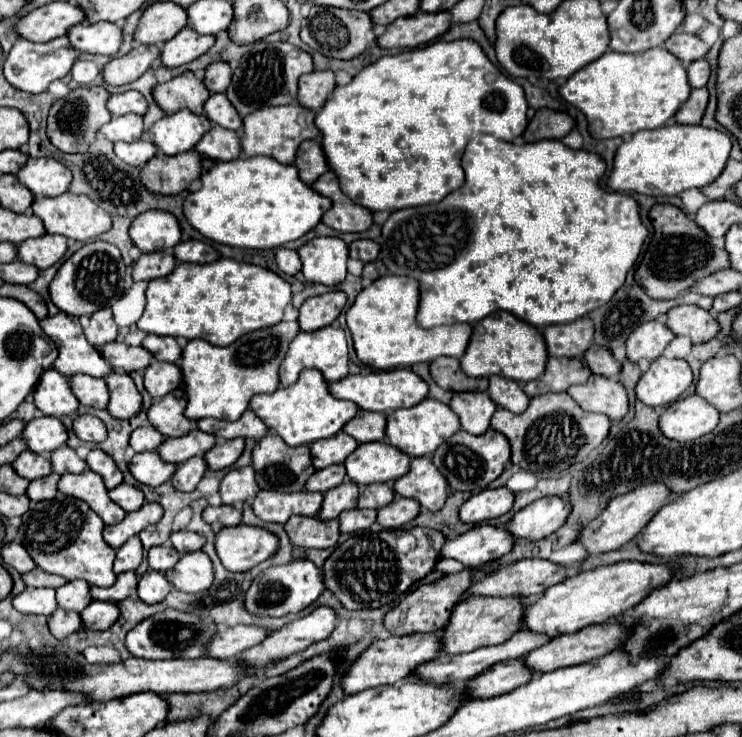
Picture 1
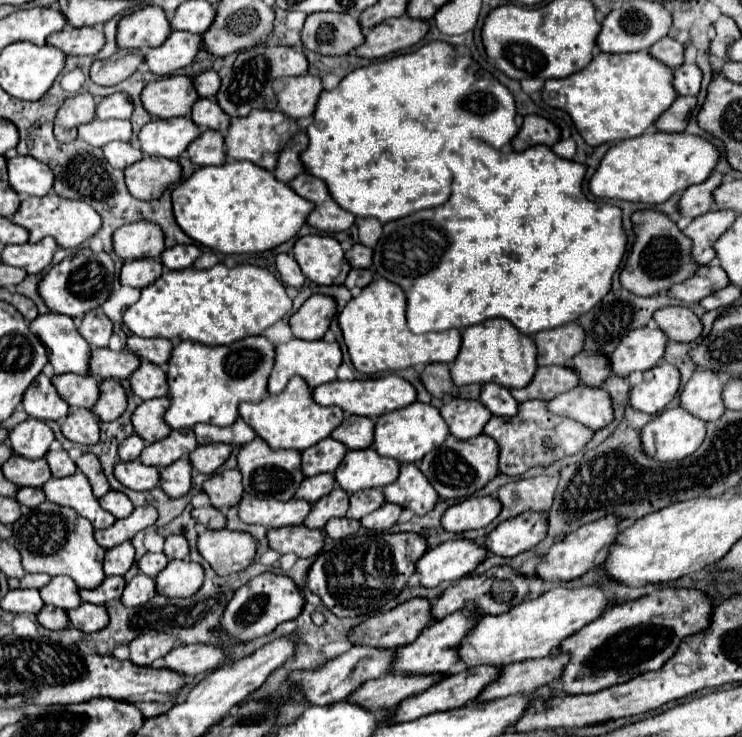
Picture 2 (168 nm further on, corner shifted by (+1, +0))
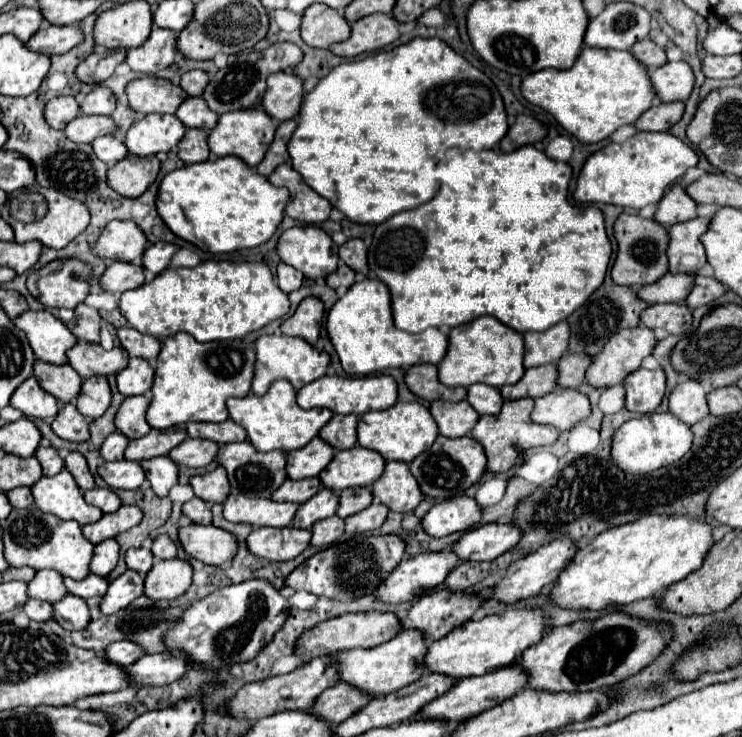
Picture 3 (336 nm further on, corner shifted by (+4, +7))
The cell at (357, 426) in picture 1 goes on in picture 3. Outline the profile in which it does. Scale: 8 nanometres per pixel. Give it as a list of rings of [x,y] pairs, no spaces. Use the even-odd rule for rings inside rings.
[[[334,415],[318,433],[334,449],[352,449],[356,445],[356,415]]]

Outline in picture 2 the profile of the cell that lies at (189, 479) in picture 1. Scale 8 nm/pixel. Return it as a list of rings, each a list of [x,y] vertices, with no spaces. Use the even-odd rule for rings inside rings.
[[[181,458],[171,466],[165,466],[161,470],[161,488],[173,498],[185,496],[191,490],[191,472],[193,468],[189,458]]]

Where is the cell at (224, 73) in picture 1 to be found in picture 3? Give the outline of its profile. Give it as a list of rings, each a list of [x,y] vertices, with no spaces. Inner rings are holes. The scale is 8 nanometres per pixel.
[[[200,69],[188,71],[180,79],[180,87],[190,95],[190,97],[200,97],[204,93],[204,87],[208,85],[208,75]]]

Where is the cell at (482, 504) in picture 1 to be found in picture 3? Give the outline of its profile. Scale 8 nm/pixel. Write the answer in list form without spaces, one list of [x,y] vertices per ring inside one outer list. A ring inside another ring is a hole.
[[[452,497],[438,505],[434,505],[424,517],[422,527],[432,537],[446,537],[450,533],[466,531],[478,525],[482,517],[482,509],[472,497]]]

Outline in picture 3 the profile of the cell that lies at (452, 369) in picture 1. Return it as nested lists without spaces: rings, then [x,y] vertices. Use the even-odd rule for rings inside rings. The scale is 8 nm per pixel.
[[[414,365],[406,373],[406,385],[408,389],[426,399],[426,401],[450,401],[458,403],[466,399],[466,389],[464,387],[446,387],[438,381],[438,367],[436,365]]]

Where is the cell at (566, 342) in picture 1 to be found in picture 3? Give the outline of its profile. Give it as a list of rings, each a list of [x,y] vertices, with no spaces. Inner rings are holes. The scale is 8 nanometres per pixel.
[[[566,321],[556,323],[544,333],[524,333],[524,367],[556,363],[568,349],[570,327]]]

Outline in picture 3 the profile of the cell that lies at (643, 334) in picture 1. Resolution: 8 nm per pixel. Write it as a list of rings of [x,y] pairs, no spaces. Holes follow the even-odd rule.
[[[638,325],[632,329],[620,329],[618,333],[614,333],[608,339],[608,345],[604,345],[604,349],[592,359],[592,365],[588,367],[588,373],[586,373],[588,385],[592,385],[596,389],[606,389],[606,387],[614,387],[618,383],[622,383],[626,379],[626,375],[636,371],[640,367],[642,359],[652,353],[654,345],[656,345],[656,337],[654,337],[652,329],[648,329],[644,325]]]

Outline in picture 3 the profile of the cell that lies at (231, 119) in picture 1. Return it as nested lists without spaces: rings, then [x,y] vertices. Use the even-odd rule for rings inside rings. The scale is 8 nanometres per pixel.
[[[188,97],[176,111],[176,117],[188,129],[196,127],[196,129],[204,129],[204,131],[210,131],[218,121],[218,115],[208,109],[208,105],[202,101],[202,97]]]

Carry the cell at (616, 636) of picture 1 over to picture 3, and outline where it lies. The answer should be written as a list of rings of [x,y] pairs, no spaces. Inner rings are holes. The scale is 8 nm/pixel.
[[[518,665],[496,669],[492,673],[486,673],[484,677],[466,677],[464,681],[456,681],[456,685],[452,685],[444,695],[424,705],[420,715],[422,717],[444,717],[444,721],[464,721],[464,719],[474,717],[476,713],[482,713],[490,707],[500,705],[502,701],[512,697],[512,693],[524,689],[526,681],[528,681],[528,675]]]

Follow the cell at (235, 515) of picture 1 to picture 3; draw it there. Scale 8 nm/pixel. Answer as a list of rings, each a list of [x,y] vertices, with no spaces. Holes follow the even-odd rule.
[[[192,497],[188,503],[184,503],[182,513],[186,517],[190,517],[192,523],[198,523],[198,525],[210,525],[212,523],[212,513],[210,513],[208,503],[204,503],[198,497]]]

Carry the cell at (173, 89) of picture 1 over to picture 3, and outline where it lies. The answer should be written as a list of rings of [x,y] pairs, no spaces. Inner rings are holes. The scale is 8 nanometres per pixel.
[[[140,77],[126,87],[128,103],[138,113],[176,113],[180,103],[188,97],[178,85],[160,77]]]

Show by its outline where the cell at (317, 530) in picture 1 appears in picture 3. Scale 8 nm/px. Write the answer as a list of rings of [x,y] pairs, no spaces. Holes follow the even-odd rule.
[[[254,529],[248,539],[248,551],[258,559],[268,561],[290,561],[310,545],[312,533],[306,529]]]

